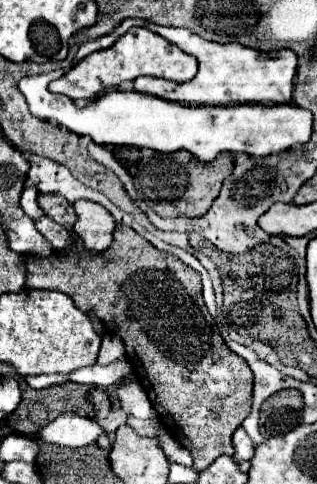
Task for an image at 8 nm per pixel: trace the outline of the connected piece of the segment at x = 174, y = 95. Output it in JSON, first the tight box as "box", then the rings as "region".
{"box":[76,19,298,105],"region":[[[124,19],[112,33],[106,37],[86,41],[80,45],[76,59],[84,59],[86,55],[106,49],[108,45],[114,45],[118,37],[122,37],[128,29],[132,27],[146,27],[158,35],[162,35],[166,41],[180,45],[182,51],[192,53],[200,67],[198,75],[192,81],[186,83],[174,83],[174,87],[154,87],[154,79],[142,79],[138,77],[134,81],[134,89],[140,93],[150,93],[156,97],[162,97],[166,101],[176,101],[176,103],[186,103],[186,105],[230,105],[230,103],[262,103],[262,105],[278,105],[278,103],[290,103],[292,101],[292,89],[294,89],[294,75],[296,75],[296,65],[298,57],[292,49],[280,49],[276,53],[264,55],[252,47],[244,47],[240,43],[214,43],[198,37],[190,29],[180,29],[180,27],[162,27],[144,19]]]}

